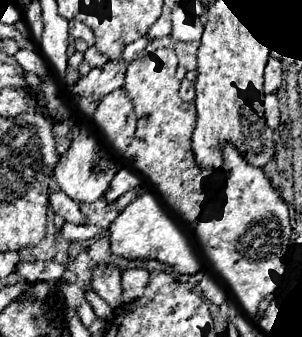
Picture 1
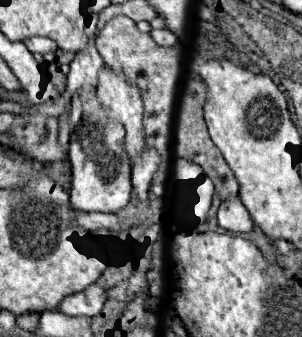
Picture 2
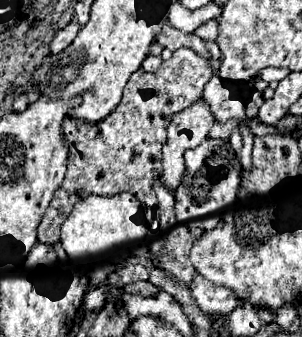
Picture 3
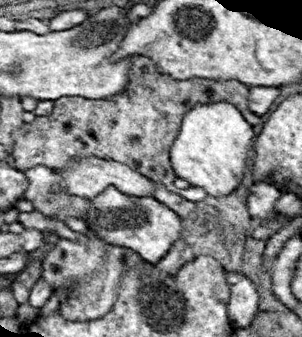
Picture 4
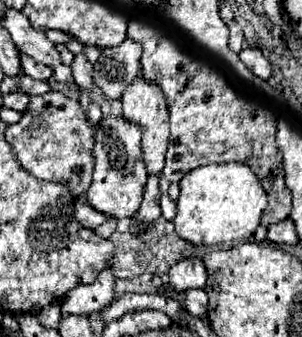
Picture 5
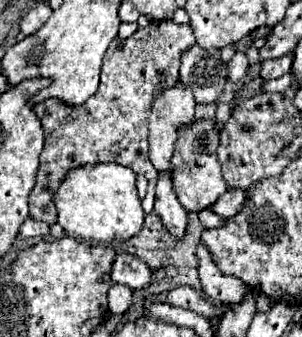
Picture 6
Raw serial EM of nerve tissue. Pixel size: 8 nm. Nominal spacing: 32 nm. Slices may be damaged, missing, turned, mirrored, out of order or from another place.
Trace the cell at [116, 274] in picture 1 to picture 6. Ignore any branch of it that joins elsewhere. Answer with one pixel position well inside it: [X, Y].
[125, 269]

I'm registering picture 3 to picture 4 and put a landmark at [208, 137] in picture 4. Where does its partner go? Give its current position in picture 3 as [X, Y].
[99, 229]

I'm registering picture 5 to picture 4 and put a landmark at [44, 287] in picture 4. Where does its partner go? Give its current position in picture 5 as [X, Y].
[26, 103]

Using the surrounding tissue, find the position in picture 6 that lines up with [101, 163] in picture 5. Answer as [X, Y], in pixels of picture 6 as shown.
[212, 156]

